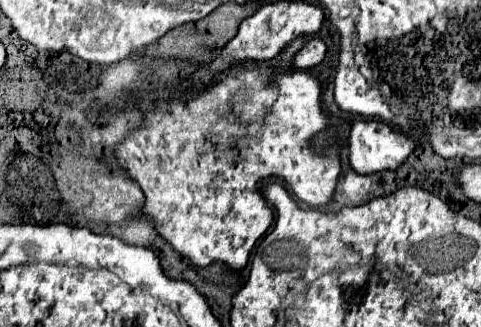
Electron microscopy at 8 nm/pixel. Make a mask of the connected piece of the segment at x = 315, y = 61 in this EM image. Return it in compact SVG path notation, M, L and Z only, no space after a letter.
M313 39L301 51L295 53L295 57L291 61L291 69L295 69L295 71L311 69L311 67L319 65L323 61L323 57L325 57L325 43L319 39Z

